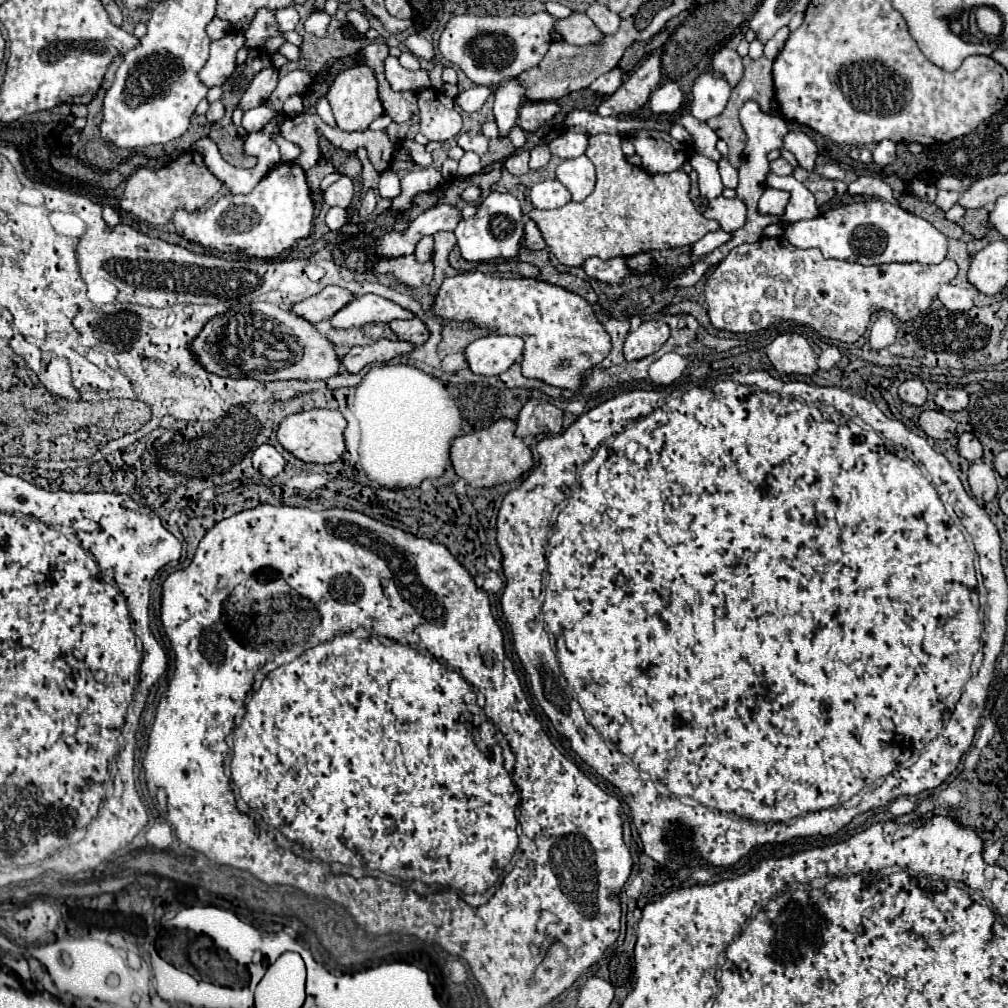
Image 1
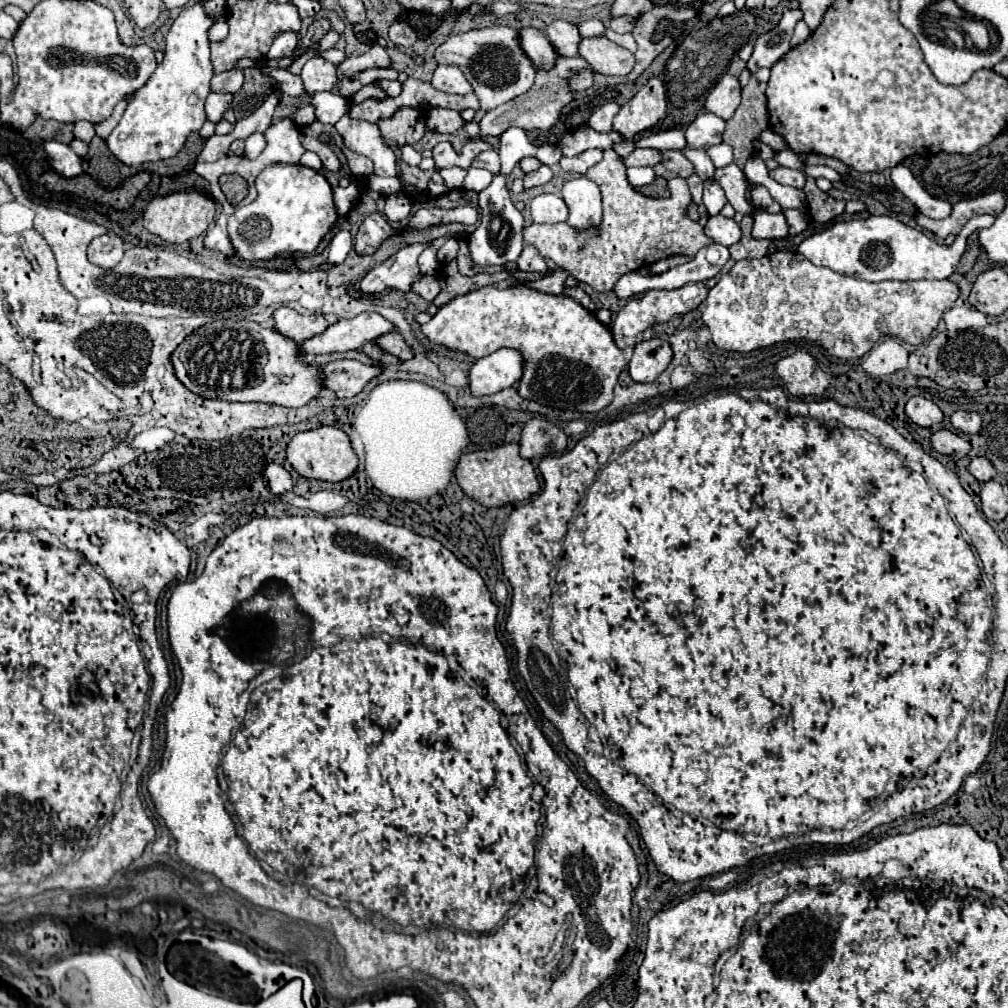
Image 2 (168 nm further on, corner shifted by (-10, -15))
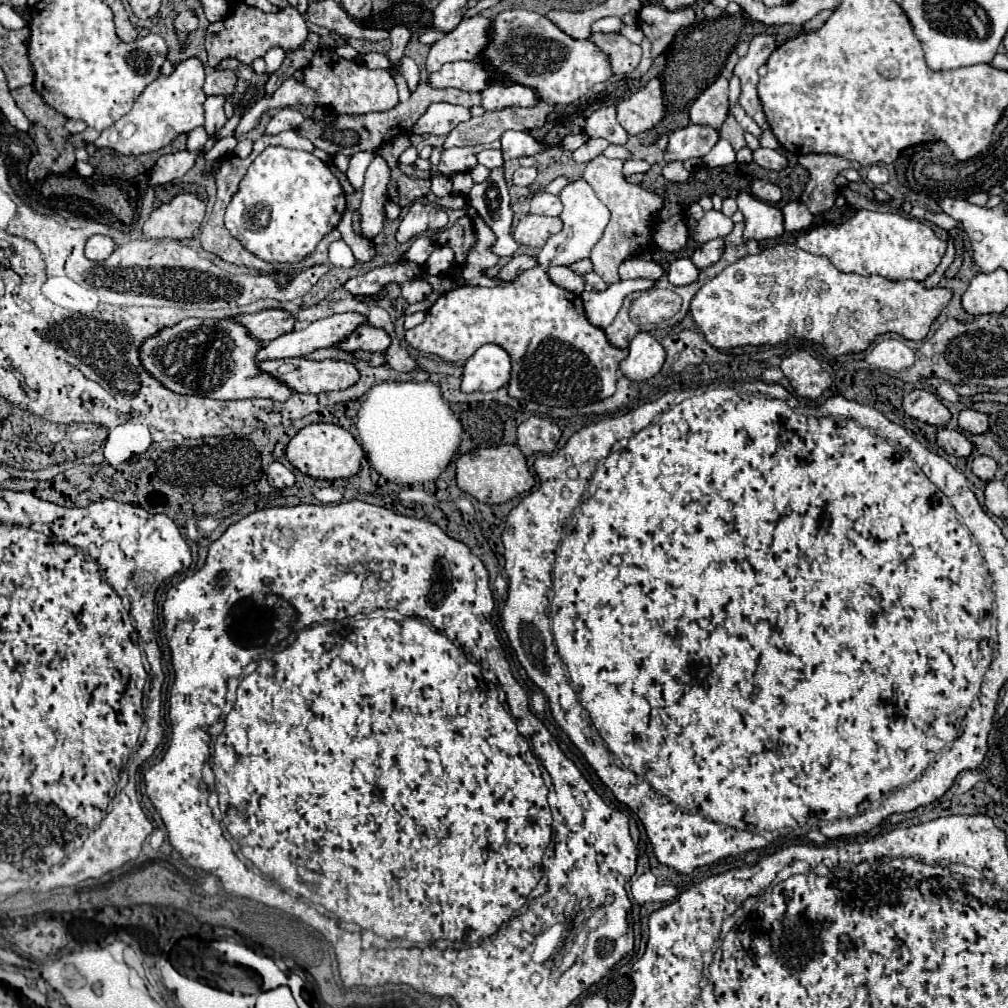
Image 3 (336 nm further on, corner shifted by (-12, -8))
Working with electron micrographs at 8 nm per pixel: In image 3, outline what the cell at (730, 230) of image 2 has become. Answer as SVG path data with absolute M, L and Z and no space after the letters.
M712 209L712 211L708 211L708 213L694 225L694 229L690 231L690 235L692 235L692 239L694 239L698 245L702 245L702 243L706 243L706 241L710 241L710 239L726 237L732 227L734 227L734 223L732 223L730 217L726 217L726 215L722 215L720 211L714 211L714 209Z

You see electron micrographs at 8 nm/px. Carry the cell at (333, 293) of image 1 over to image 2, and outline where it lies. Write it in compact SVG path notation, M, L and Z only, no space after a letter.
M278 308L274 312L274 330L294 338L298 344L304 344L306 340L322 334L330 324L324 314L298 314L292 308Z

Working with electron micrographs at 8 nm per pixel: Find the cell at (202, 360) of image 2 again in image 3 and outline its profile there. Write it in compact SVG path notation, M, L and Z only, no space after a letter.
M184 319L172 327L160 329L154 337L144 339L138 351L142 367L174 393L202 395L218 401L252 397L286 401L292 389L286 389L286 385L274 381L268 373L262 373L254 361L258 345L262 343L250 341L246 329L234 325L230 319Z

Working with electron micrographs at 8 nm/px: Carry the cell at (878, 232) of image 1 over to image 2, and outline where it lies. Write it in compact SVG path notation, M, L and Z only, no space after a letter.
M990 214L974 216L956 236L956 240L950 246L946 246L934 242L924 232L910 228L892 216L868 216L848 222L836 222L830 228L812 234L798 246L798 252L804 254L814 266L826 266L838 274L868 282L924 280L924 278L944 280L950 278L950 274L956 270L956 264L960 262L966 250L968 236L974 230L990 228L994 220L996 218Z

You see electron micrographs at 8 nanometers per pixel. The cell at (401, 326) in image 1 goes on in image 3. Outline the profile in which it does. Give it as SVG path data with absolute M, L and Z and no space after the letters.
M358 325L344 341L340 341L336 347L342 351L354 353L356 349L370 351L370 353L384 353L390 345L390 337L382 329L374 329L370 325Z

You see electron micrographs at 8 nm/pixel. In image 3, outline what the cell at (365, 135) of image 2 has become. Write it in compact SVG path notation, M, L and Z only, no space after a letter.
M374 157L370 163L360 201L360 235L366 239L376 237L384 227L384 203L388 199L386 185L390 179L390 169L382 157Z

